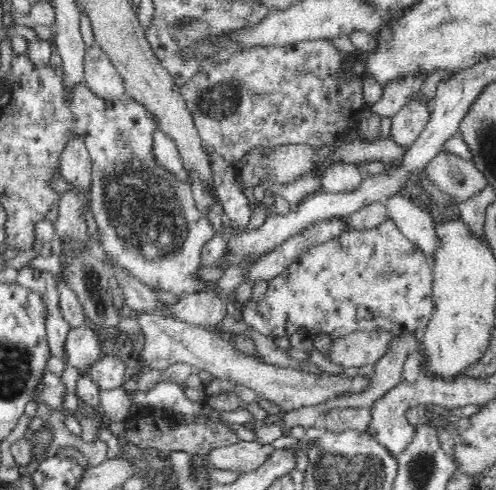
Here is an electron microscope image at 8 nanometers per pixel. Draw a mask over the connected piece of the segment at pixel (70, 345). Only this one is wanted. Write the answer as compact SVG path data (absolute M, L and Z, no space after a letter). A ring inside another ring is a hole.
M89 324L80 328L71 328L66 342L66 363L74 368L84 369L94 364L102 356L102 344L98 340L98 331Z

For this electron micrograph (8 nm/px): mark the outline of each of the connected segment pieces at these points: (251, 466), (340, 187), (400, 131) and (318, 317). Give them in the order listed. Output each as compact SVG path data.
M248 440L213 449L208 452L208 463L214 469L230 470L237 474L248 473L262 467L276 450L270 444L259 444Z
M334 162L321 178L321 190L328 193L350 193L362 184L364 173L354 164Z
M420 97L409 99L392 118L392 139L407 150L424 130L430 115L430 109L424 103L424 99Z
M387 218L377 226L376 228L364 229L364 230L345 230L342 234L339 234L334 239L328 239L325 243L314 245L313 247L305 250L301 255L297 256L277 277L269 280L266 293L264 298L253 302L249 299L241 308L241 319L244 324L247 324L250 328L258 330L260 334L264 336L272 336L282 338L286 336L289 338L298 332L300 328L304 329L309 336L316 337L318 332L323 332L326 336L330 337L331 340L336 340L341 336L358 332L358 331L388 331L394 335L410 334L410 332L421 332L431 317L433 311L433 267L425 252L422 252L419 246L414 246L407 238L404 233L397 227L397 224L390 218Z

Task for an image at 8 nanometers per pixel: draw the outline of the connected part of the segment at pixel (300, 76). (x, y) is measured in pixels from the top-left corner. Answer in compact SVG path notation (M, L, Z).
M332 40L290 42L287 46L253 48L250 52L237 53L220 64L206 66L186 84L176 84L176 87L190 109L200 140L232 164L256 147L288 143L312 147L328 145L356 126L358 116L368 108L368 104L362 96L363 81L350 77L352 73L344 73L344 60L345 55L334 46Z

